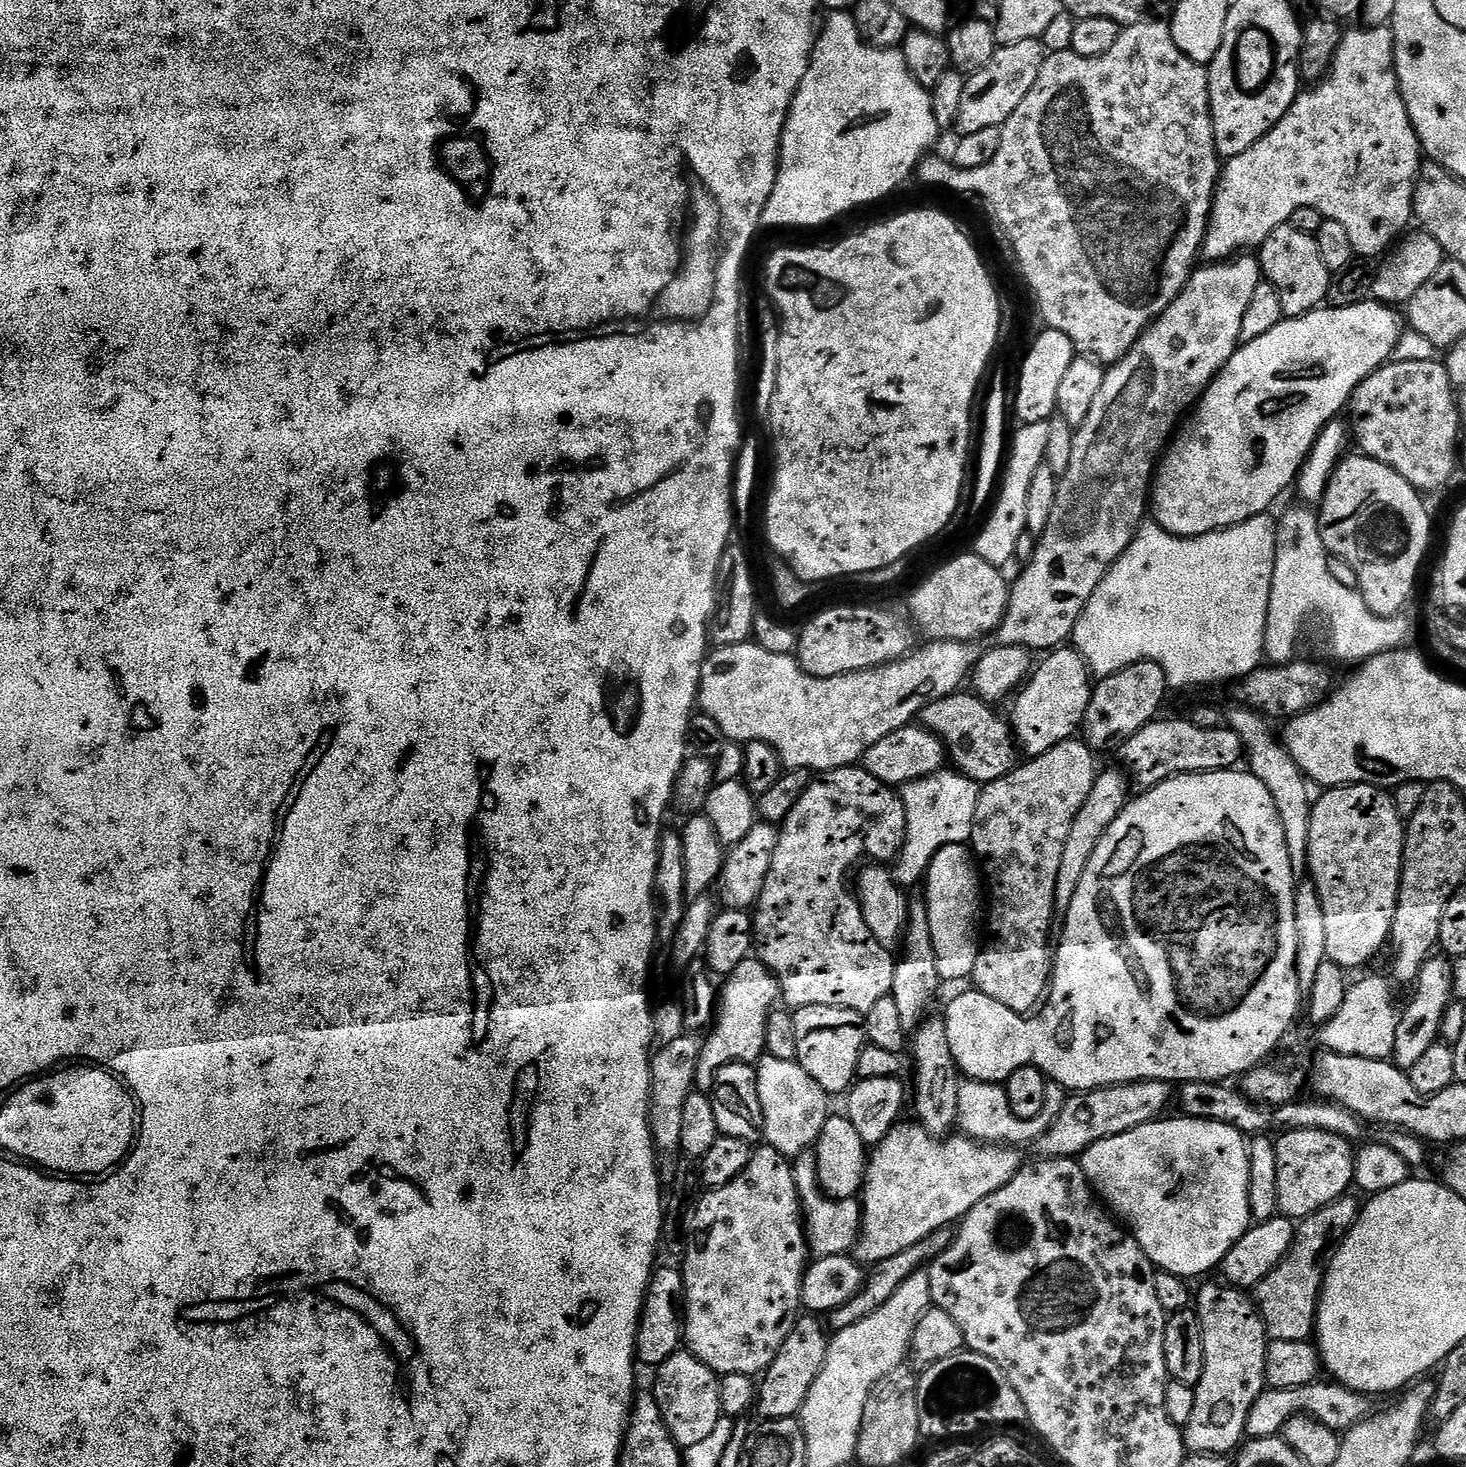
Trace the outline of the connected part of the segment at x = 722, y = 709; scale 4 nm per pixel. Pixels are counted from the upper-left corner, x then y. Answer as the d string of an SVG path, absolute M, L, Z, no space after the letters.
M934 640L924 642L924 645L917 647L908 653L902 660L896 660L892 664L882 664L879 668L867 668L861 672L851 672L850 674L842 674L834 678L818 678L812 676L809 672L804 671L804 667L800 665L800 661L795 655L783 656L782 654L770 654L770 650L766 650L763 646L755 642L746 644L735 644L734 646L726 646L725 648L716 648L709 651L705 661L704 669L700 672L700 694L698 704L702 711L710 718L714 718L714 722L718 722L718 726L722 726L722 734L725 741L735 742L741 746L749 744L757 740L758 742L766 742L770 746L774 746L774 750L780 756L781 765L785 769L794 768L810 768L813 773L832 772L835 768L846 768L855 765L857 761L863 757L866 750L870 750L870 746L874 746L874 742L878 742L882 738L886 738L886 734L890 734L894 730L911 724L919 717L920 711L924 709L930 702L934 702L943 696L951 696L953 692L961 687L960 684L969 679L970 673L976 667L982 655L981 645L976 642L965 642L962 640Z

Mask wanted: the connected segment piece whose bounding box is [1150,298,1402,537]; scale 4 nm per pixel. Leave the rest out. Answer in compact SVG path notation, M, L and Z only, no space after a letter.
M1369 298L1363 300L1361 304L1355 304L1354 306L1346 306L1345 308L1333 308L1331 306L1321 306L1316 309L1314 312L1307 312L1305 316L1298 316L1295 318L1285 318L1278 326L1274 326L1274 330L1270 330L1267 334L1262 334L1262 338L1254 338L1254 342L1249 344L1241 343L1240 347L1236 349L1236 353L1230 358L1230 362L1226 362L1226 366L1219 372L1214 379L1212 379L1212 384L1204 391L1204 395L1196 401L1194 407L1191 409L1190 415L1187 417L1186 423L1175 433L1174 439L1169 443L1166 451L1161 455L1157 465L1156 471L1154 473L1154 479L1150 485L1150 516L1152 516L1157 525L1163 528L1165 532L1170 536L1204 536L1208 532L1217 532L1219 528L1232 528L1235 524L1241 524L1246 522L1250 518L1255 516L1263 516L1269 511L1268 507L1283 494L1287 488L1291 489L1296 483L1296 477L1300 475L1300 468L1304 464L1304 459L1310 454L1310 450L1314 446L1314 442L1318 438L1318 434L1331 420L1337 419L1341 415L1340 411L1347 409L1349 407L1352 391L1357 388L1366 378L1370 378L1370 374L1374 374L1378 369L1383 368L1385 364L1389 363L1393 359L1392 351L1396 348L1396 343L1400 340L1400 324L1402 328L1402 320L1396 317L1397 309L1395 307L1381 304L1375 299Z

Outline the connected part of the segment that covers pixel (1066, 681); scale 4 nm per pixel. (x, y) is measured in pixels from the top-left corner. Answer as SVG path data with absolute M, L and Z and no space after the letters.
M1061 646L1045 656L1048 657L1035 665L1034 671L1011 701L1012 735L1016 737L1019 751L1028 758L1046 754L1046 750L1058 746L1063 740L1073 739L1081 731L1094 687L1088 663L1075 647Z

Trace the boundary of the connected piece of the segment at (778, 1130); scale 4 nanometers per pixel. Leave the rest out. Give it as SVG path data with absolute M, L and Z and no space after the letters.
M765 1054L760 1057L755 1070L758 1078L758 1098L762 1098L762 1114L764 1115L763 1139L767 1147L778 1150L789 1158L801 1156L803 1152L809 1151L815 1145L822 1134L822 1126L826 1126L830 1115L829 1093L824 1092L822 1086L818 1086L818 1082L814 1082L814 1078L810 1078L810 1074L806 1074L806 1070L802 1070L802 1066L795 1060L774 1058Z

